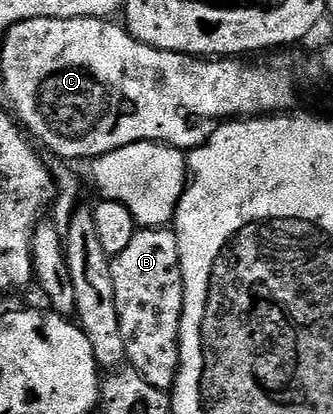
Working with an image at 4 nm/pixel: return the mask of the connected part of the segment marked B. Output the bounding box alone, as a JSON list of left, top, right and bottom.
[111,227,184,393]

